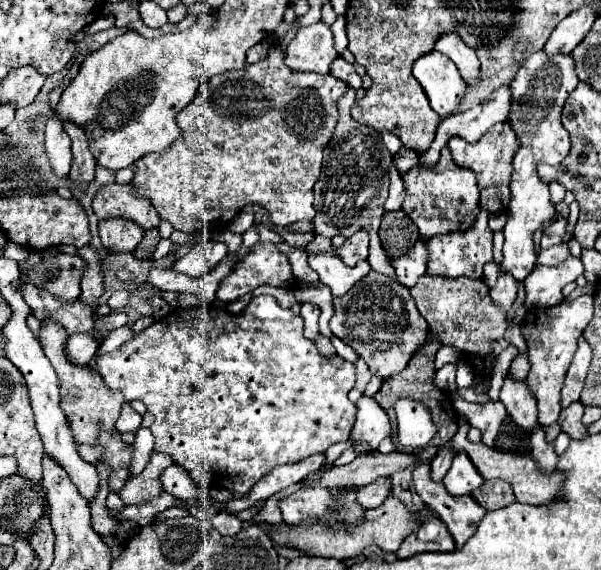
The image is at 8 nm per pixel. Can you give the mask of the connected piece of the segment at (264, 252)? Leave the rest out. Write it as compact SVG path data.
M254 223L257 232L259 232L259 242L251 246L251 252L241 258L237 262L237 266L231 270L231 274L227 278L221 280L219 290L217 290L217 298L221 302L233 302L239 296L253 292L257 286L267 284L267 286L281 286L281 288L293 288L295 286L295 278L291 272L291 264L287 260L287 254L280 252L274 241L281 241L280 236L273 230L264 227L261 224Z

